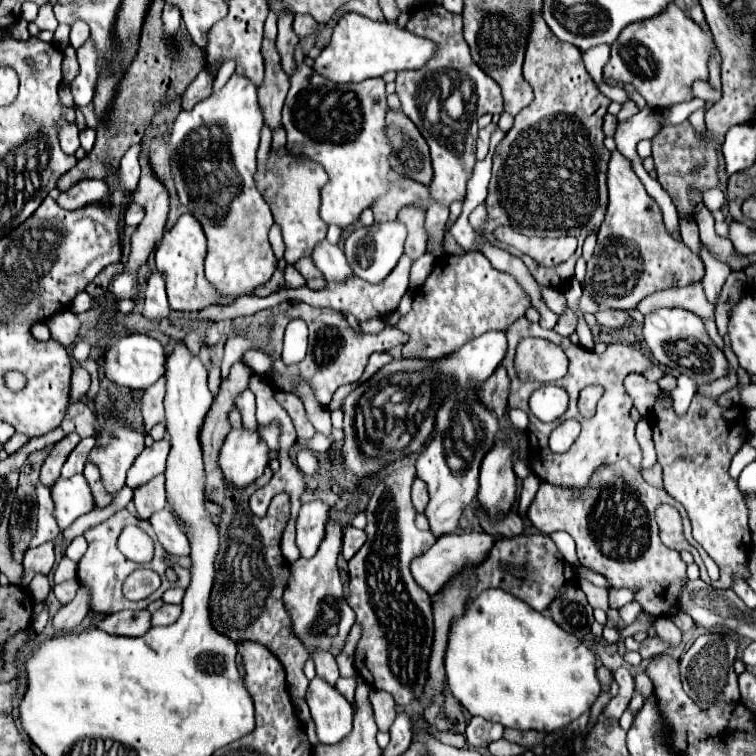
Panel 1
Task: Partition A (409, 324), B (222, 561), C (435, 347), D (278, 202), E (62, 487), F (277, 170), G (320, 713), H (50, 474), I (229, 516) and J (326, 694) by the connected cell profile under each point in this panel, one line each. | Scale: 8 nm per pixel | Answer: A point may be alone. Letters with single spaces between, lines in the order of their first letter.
A C
B I
D F
E
G J
H

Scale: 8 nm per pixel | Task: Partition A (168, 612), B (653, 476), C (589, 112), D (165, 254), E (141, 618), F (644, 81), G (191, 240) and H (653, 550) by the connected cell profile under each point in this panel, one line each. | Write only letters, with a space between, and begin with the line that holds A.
A
B
C
D G
E
F
H

